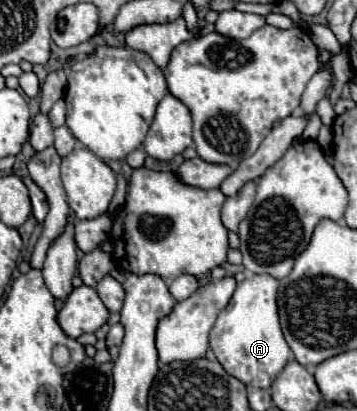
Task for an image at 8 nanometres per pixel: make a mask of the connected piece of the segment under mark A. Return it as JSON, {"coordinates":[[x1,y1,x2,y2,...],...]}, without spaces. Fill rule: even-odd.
{"coordinates":[[252,275,244,279,210,331,210,349,220,365,224,365,226,373,254,389,268,389,290,359,290,347,278,321,276,291,278,281,268,275]]}

